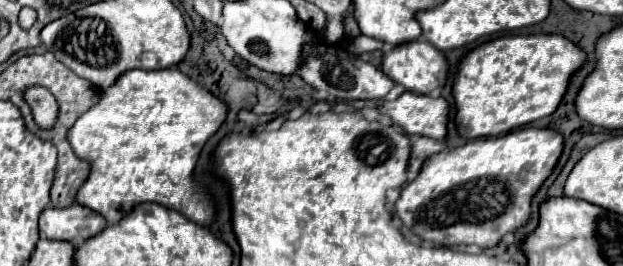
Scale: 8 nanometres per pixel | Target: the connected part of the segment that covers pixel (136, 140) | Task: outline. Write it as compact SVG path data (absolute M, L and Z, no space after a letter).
M178 69L122 73L114 85L100 91L98 101L68 129L68 141L74 155L90 163L90 175L78 189L76 203L100 213L106 223L118 223L134 205L154 201L182 213L194 223L210 225L214 207L206 193L194 183L192 175L204 143L218 131L224 119L226 105Z

